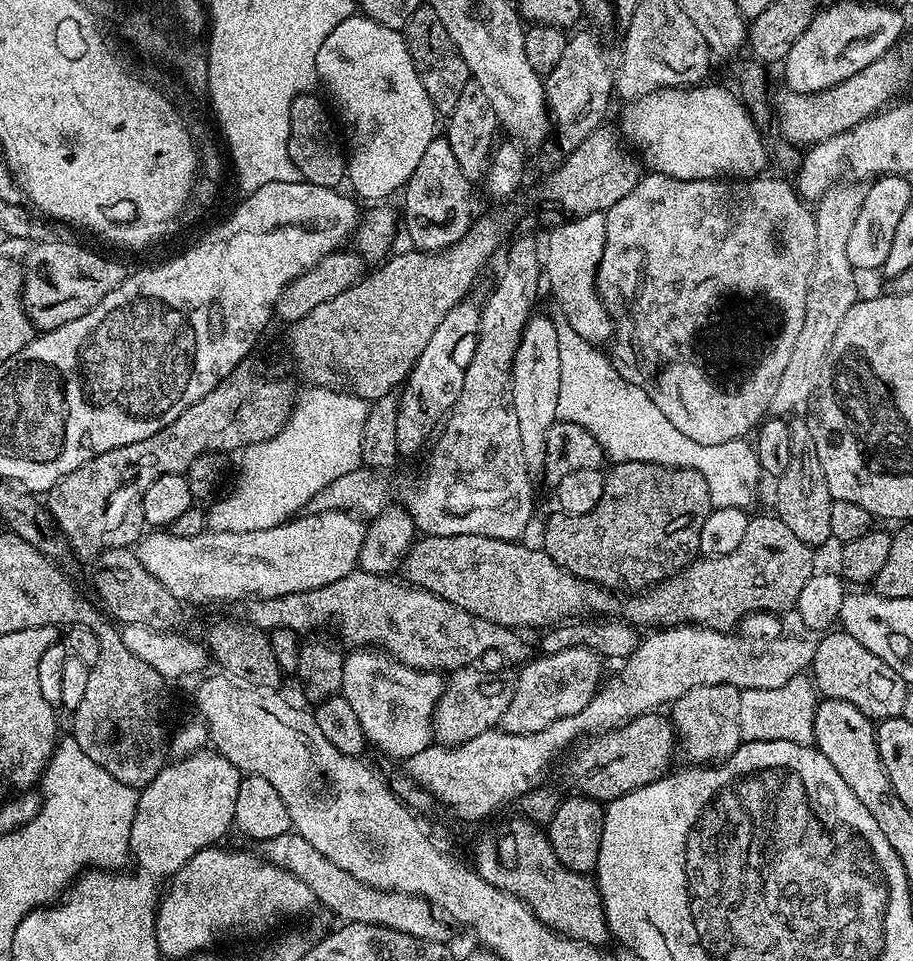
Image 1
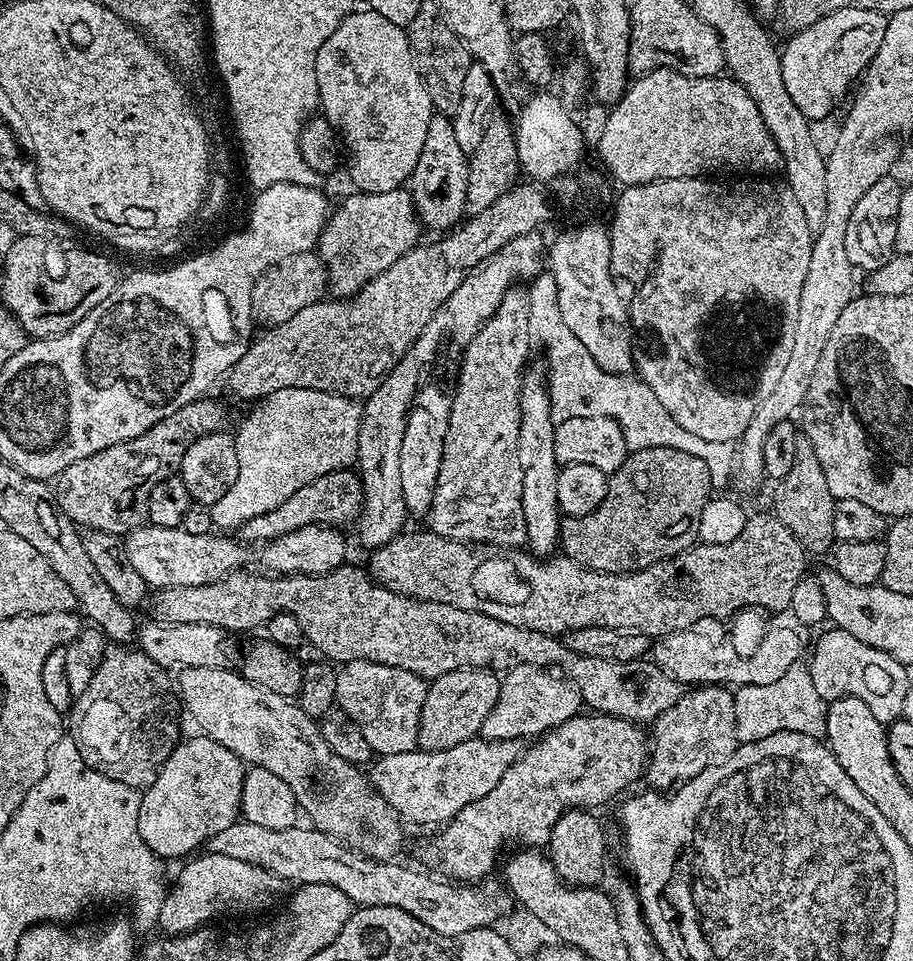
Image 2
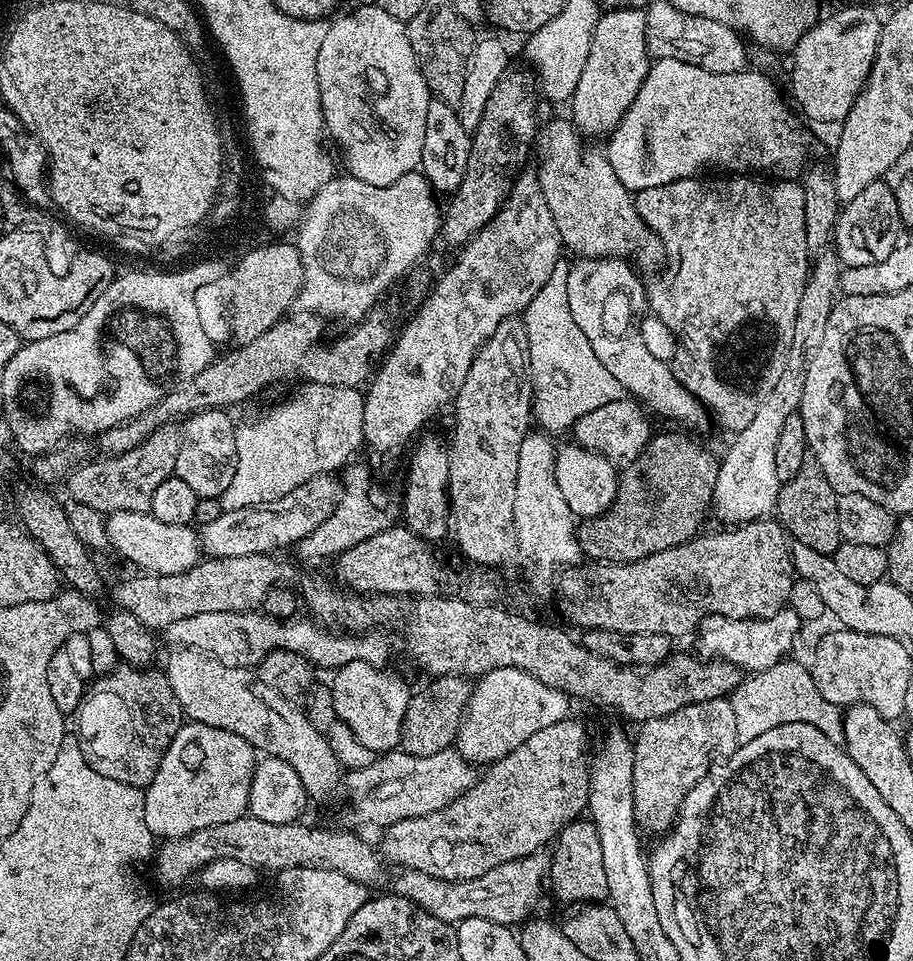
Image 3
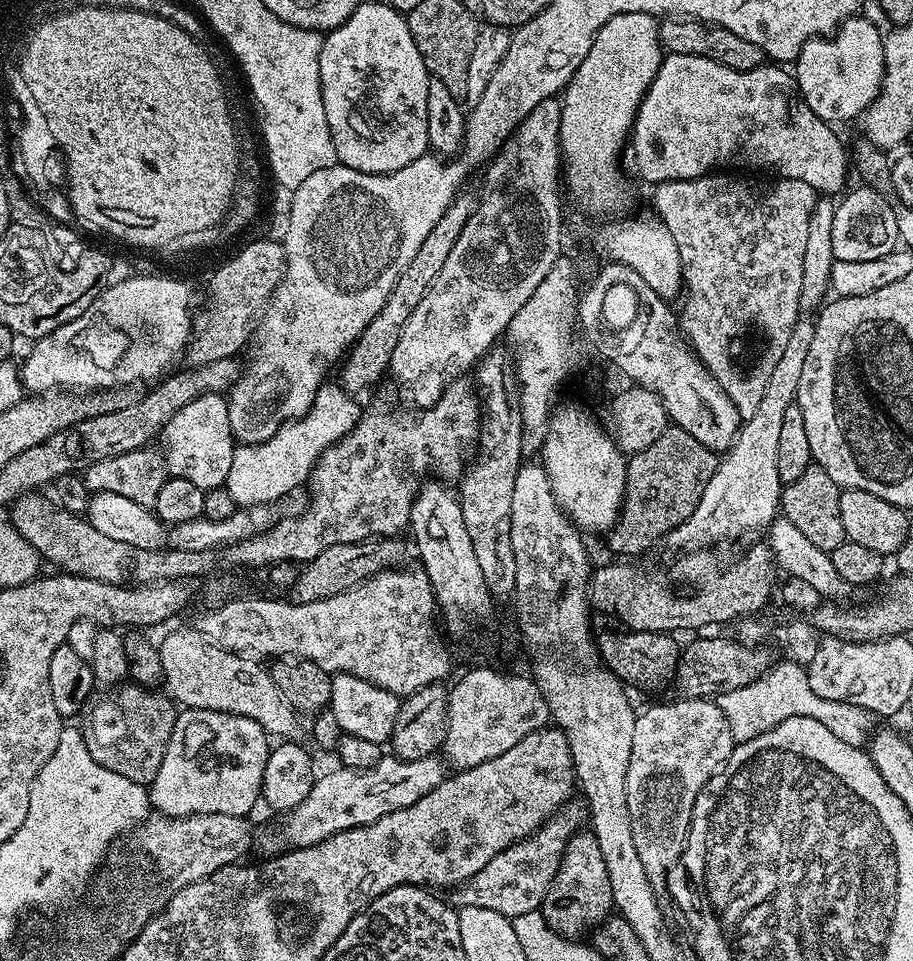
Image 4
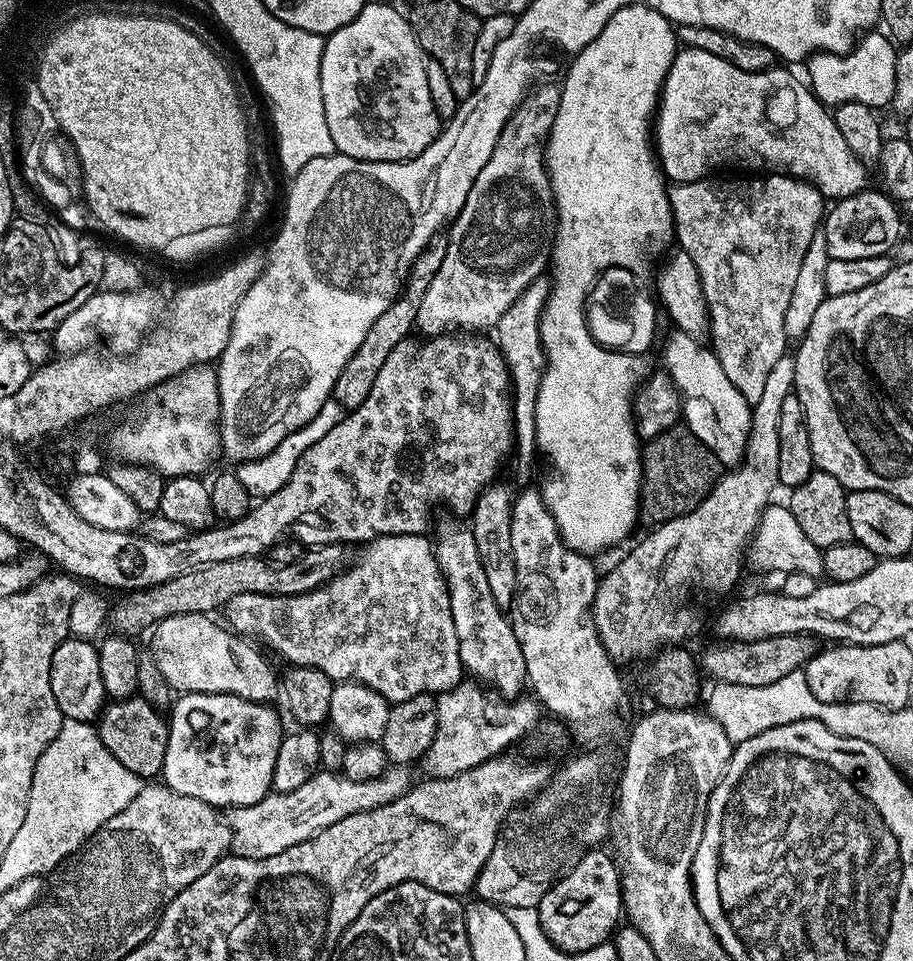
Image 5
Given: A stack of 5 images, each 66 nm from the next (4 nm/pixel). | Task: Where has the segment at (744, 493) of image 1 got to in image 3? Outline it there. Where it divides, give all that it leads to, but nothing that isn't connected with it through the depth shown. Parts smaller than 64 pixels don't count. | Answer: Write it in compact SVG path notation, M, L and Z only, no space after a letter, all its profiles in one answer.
M561 262L550 274L546 286L538 290L536 297L530 302L530 306L525 308L522 319L526 326L528 335L528 371L532 381L532 407L530 416L533 421L538 423L539 431L547 432L549 436L559 437L559 432L567 433L582 414L590 410L598 410L598 406L606 406L606 402L625 399L626 393L623 386L598 362L586 334L578 330L574 318L570 315L570 302L566 298L566 278L568 277L569 265Z

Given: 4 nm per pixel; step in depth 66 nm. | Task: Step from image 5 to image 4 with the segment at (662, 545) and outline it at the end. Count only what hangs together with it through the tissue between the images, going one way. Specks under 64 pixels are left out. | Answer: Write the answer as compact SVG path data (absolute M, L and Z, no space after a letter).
M800 318L796 321L794 330L786 342L786 350L782 353L782 358L778 358L778 366L774 366L774 375L770 377L770 382L766 386L766 394L762 394L762 402L754 414L750 414L741 423L740 430L736 434L736 439L732 442L732 447L719 457L714 478L706 482L706 490L702 490L702 498L698 506L694 506L694 514L682 526L678 526L666 537L666 544L676 550L695 550L697 548L711 549L712 544L724 544L727 540L740 540L743 536L748 536L751 532L756 532L759 528L767 529L772 521L777 519L780 512L780 494L782 485L778 478L778 438L782 427L782 417L786 415L787 408L796 403L798 394L798 381L802 378L802 362L806 358L807 351L810 350L810 341L814 338L814 323L811 319Z

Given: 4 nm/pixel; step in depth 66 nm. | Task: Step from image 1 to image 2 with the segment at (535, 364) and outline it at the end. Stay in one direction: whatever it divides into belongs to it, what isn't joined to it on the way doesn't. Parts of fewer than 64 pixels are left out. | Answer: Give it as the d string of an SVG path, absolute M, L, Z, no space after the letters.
M529 371L520 389L520 429L518 463L522 466L522 514L526 518L527 547L532 555L548 558L560 543L562 513L558 502L560 468L554 458L556 424L550 406L550 394L543 371Z

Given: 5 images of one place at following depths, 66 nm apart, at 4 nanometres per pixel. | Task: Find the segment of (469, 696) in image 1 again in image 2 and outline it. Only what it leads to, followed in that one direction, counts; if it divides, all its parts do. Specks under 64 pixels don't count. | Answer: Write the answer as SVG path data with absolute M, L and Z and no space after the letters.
M486 668L450 670L431 681L428 684L426 702L422 702L417 745L425 752L437 752L477 739L490 710L500 697L500 681L501 677L495 671Z

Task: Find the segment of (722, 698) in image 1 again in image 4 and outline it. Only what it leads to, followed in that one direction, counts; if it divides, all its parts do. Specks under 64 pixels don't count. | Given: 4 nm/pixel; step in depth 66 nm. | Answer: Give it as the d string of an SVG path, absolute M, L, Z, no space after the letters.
M678 698L674 704L658 704L641 711L634 722L634 746L630 746L630 770L626 770L626 802L630 806L630 826L634 826L634 846L638 846L638 858L646 866L646 874L653 885L665 883L666 873L676 865L692 821L694 802L706 786L706 776L715 777L732 757L734 741L730 734L730 722L722 714L715 699L689 700Z

